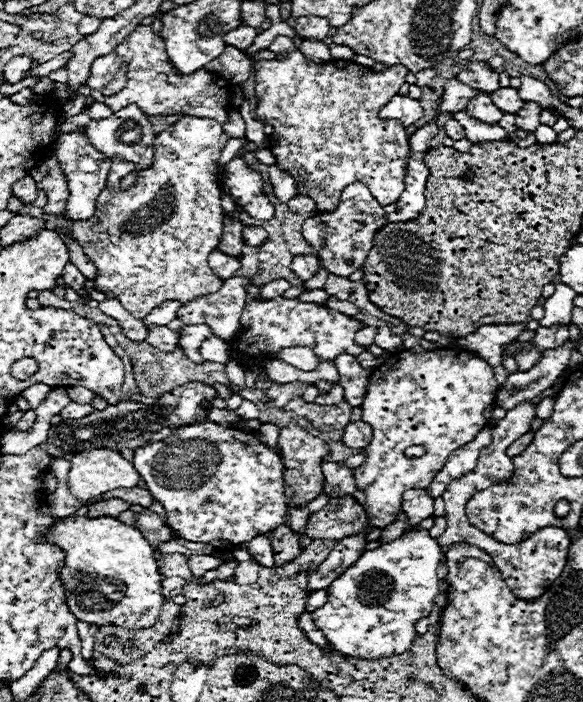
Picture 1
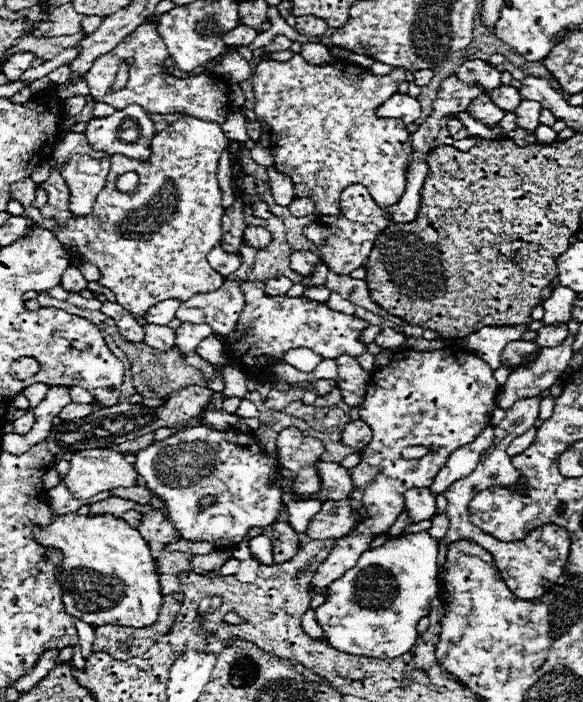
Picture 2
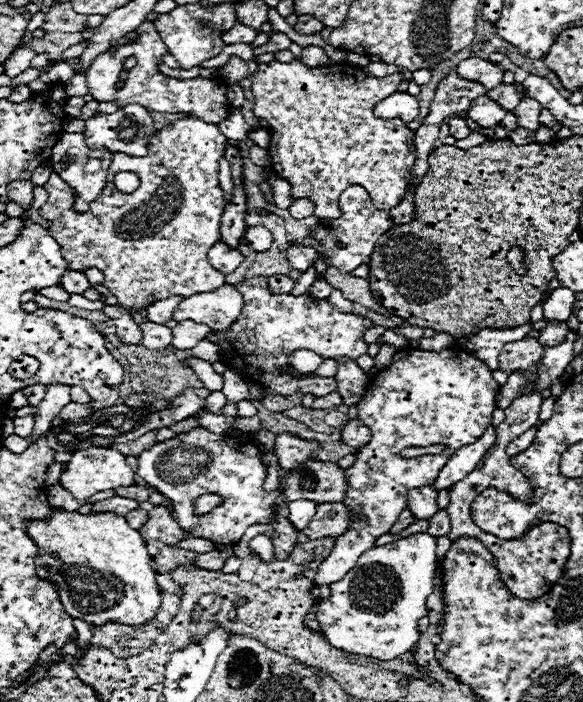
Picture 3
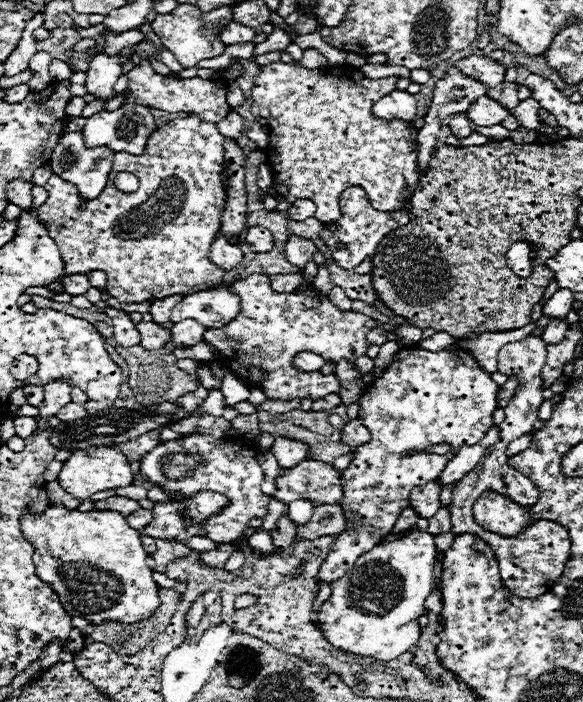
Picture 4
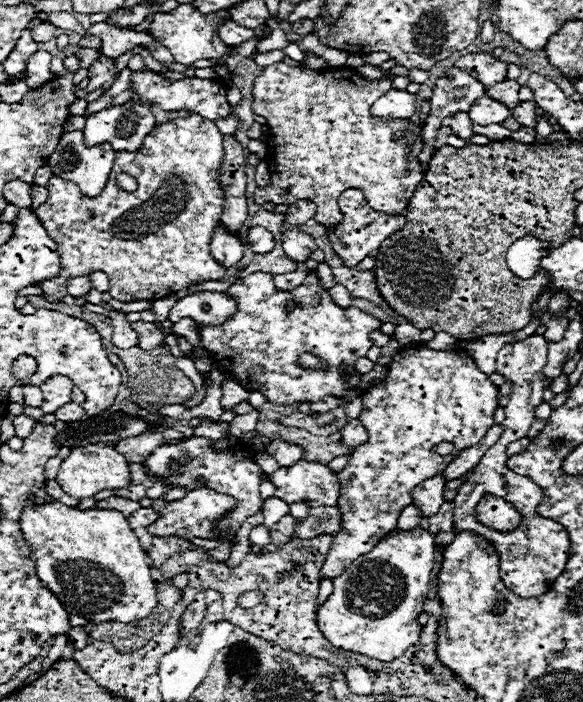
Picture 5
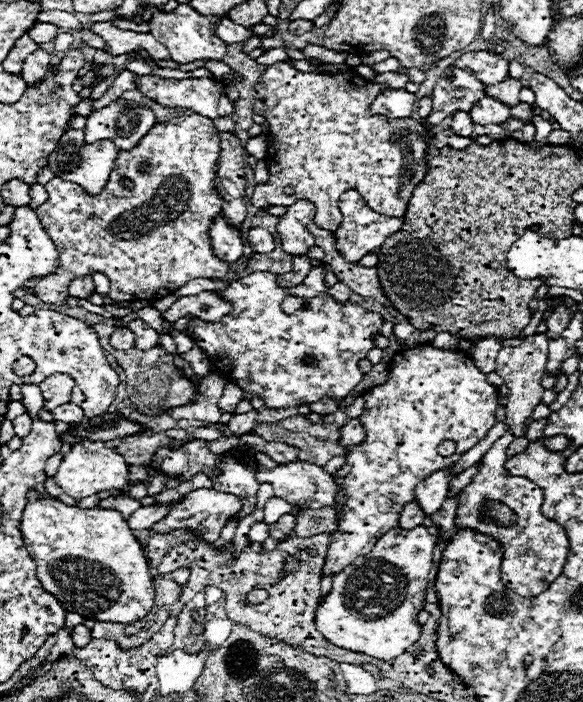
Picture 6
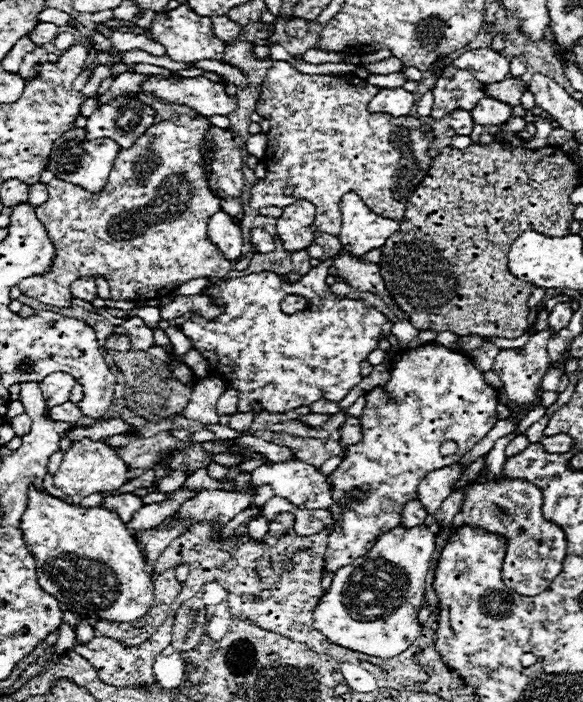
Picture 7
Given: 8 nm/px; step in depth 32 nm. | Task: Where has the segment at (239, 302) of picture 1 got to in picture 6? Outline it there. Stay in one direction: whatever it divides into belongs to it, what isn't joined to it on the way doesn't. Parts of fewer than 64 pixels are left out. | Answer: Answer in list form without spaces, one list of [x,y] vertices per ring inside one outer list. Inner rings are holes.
[[[200,292],[196,296],[184,296],[178,298],[166,312],[164,312],[164,320],[168,322],[176,322],[178,318],[190,314],[196,318],[202,318],[206,322],[220,322],[220,318],[224,314],[230,312],[228,302],[224,302],[220,296],[212,294],[212,292]]]

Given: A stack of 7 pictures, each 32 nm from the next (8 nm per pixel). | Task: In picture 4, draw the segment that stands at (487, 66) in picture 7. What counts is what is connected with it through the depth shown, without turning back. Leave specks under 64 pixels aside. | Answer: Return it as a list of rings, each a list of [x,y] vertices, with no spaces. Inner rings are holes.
[[[476,54],[458,60],[456,68],[460,68],[462,74],[476,78],[478,82],[484,82],[486,88],[496,86],[496,82],[504,82],[504,74],[506,74],[506,68],[500,62],[488,56],[476,56]]]

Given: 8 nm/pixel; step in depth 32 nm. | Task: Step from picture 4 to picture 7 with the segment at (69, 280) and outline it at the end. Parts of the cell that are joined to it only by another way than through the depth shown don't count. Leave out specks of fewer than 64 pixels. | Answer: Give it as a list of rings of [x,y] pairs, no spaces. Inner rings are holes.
[[[78,278],[78,280],[74,280],[74,282],[72,282],[70,292],[72,292],[72,296],[74,296],[74,298],[78,298],[78,300],[92,302],[92,300],[98,296],[96,280],[94,280],[94,278]]]

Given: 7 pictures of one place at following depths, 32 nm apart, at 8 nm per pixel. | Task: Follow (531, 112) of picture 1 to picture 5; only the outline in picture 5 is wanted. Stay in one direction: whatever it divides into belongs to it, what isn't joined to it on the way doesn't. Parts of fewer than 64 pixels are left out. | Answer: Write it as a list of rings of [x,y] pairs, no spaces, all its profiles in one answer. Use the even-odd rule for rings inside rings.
[[[520,102],[518,106],[514,106],[512,116],[522,124],[522,126],[536,126],[534,118],[536,118],[536,104],[534,102]]]

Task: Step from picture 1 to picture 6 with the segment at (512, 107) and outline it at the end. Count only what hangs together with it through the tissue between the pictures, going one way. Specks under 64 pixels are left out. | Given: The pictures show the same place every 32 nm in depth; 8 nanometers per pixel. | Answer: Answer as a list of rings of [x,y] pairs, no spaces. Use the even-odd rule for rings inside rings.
[[[506,78],[504,82],[498,82],[498,84],[492,84],[492,86],[486,86],[486,94],[490,98],[500,98],[500,102],[508,102],[508,106],[518,106],[520,100],[520,90],[524,86],[520,84],[520,80],[516,78]]]

